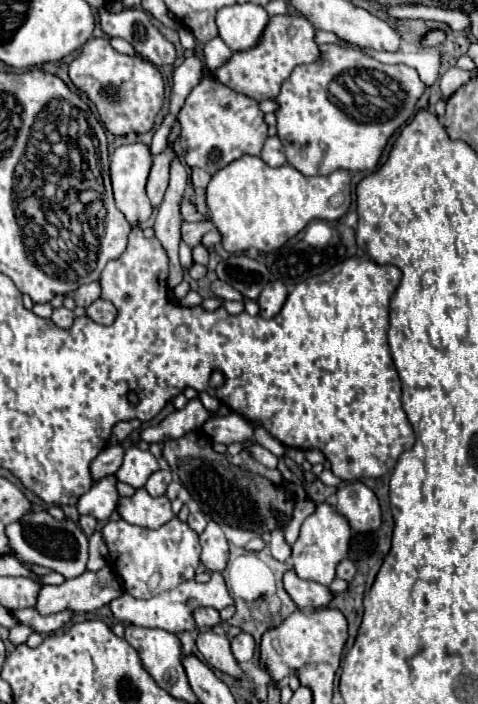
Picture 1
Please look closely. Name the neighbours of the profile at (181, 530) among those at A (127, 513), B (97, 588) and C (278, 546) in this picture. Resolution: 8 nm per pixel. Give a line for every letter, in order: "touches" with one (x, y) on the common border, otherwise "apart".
A: touches (146, 526)
B: touches (118, 575)
C: apart

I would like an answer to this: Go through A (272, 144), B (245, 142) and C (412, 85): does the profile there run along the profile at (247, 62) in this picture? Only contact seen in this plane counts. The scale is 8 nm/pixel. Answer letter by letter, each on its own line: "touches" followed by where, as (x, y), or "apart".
A: apart
B: touches (233, 89)
C: touches (294, 68)

